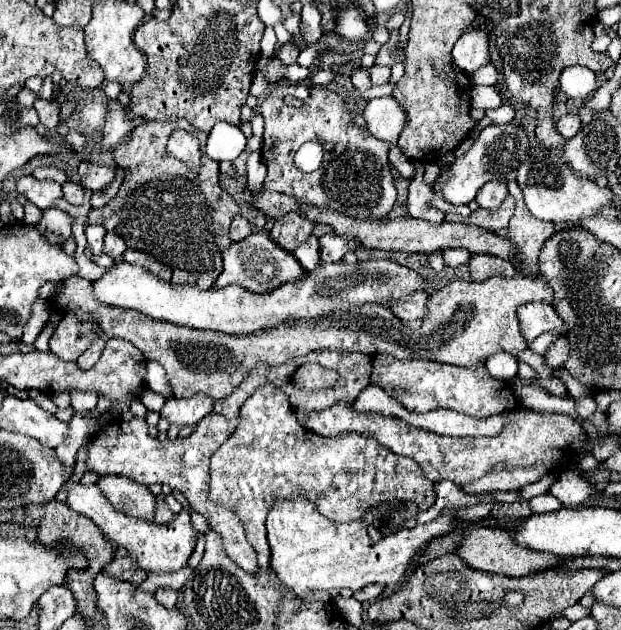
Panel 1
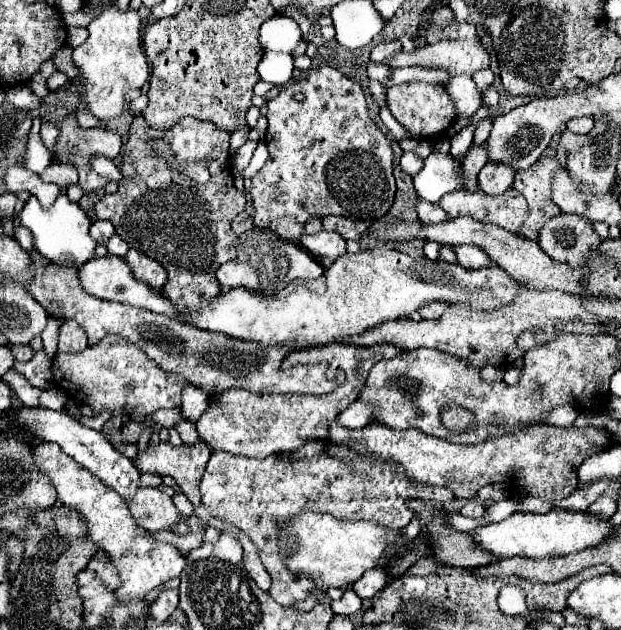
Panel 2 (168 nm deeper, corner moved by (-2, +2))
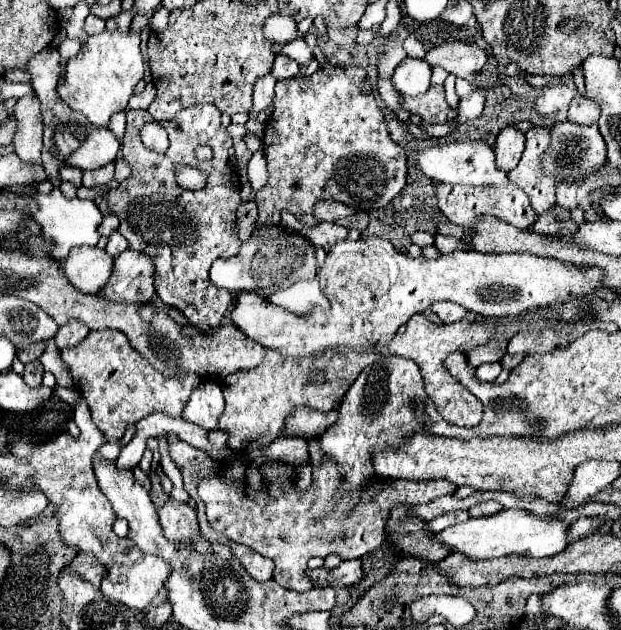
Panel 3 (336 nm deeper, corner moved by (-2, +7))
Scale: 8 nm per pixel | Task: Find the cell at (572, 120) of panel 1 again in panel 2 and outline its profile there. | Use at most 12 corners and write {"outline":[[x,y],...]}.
{"outline":[[573,118],[567,130],[587,134],[593,128],[593,118]]}

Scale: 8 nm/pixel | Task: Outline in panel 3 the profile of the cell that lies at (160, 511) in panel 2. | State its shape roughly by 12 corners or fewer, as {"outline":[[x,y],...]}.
{"outline":[[167,499],[159,525],[167,539],[191,547],[199,533],[195,509]]}

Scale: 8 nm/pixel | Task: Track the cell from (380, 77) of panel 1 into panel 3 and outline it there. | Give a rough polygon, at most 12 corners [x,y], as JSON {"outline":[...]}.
{"outline":[[451,41],[423,59],[455,77],[483,69],[487,53],[475,43]]}

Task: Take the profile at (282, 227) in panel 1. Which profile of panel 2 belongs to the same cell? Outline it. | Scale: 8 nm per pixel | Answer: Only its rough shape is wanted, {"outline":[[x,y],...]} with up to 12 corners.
{"outline":[[331,66],[267,102],[255,226],[375,222],[393,150]]}

